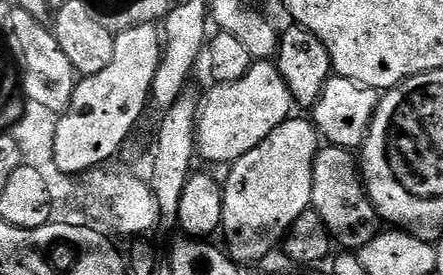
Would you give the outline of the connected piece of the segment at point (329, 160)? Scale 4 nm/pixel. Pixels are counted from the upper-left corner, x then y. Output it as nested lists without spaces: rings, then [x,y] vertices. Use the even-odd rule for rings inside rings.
[[[319,147],[318,157],[314,160],[310,203],[312,211],[320,214],[320,218],[324,218],[324,226],[328,226],[331,241],[335,245],[343,244],[346,247],[343,249],[361,250],[368,246],[368,242],[372,242],[372,238],[378,236],[380,217],[366,193],[359,161],[351,149]]]

